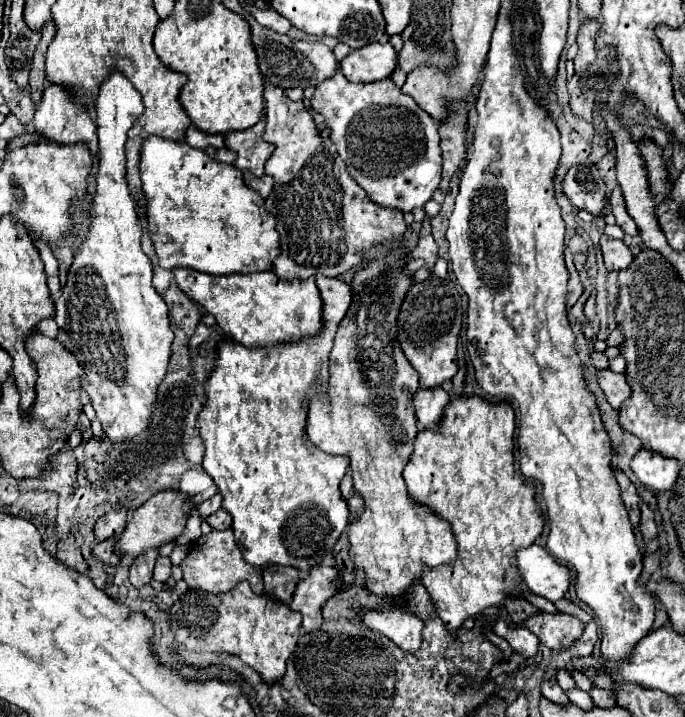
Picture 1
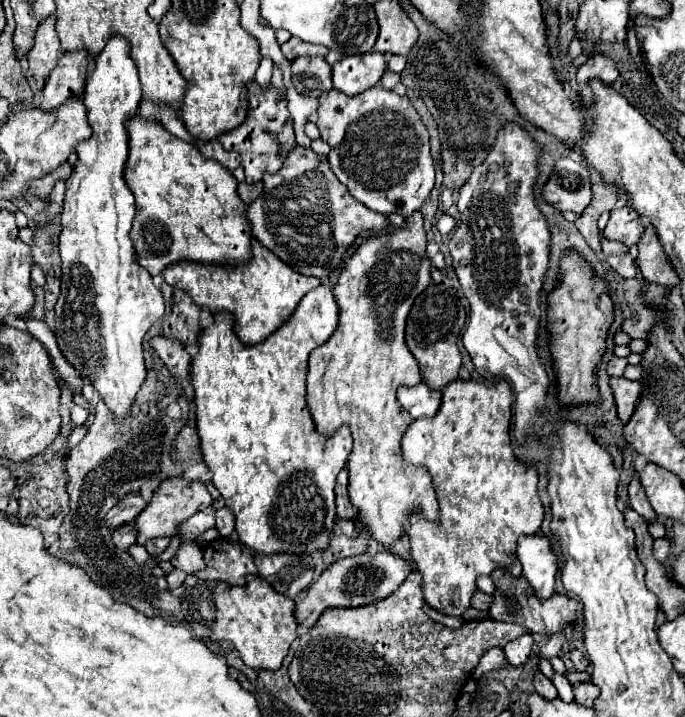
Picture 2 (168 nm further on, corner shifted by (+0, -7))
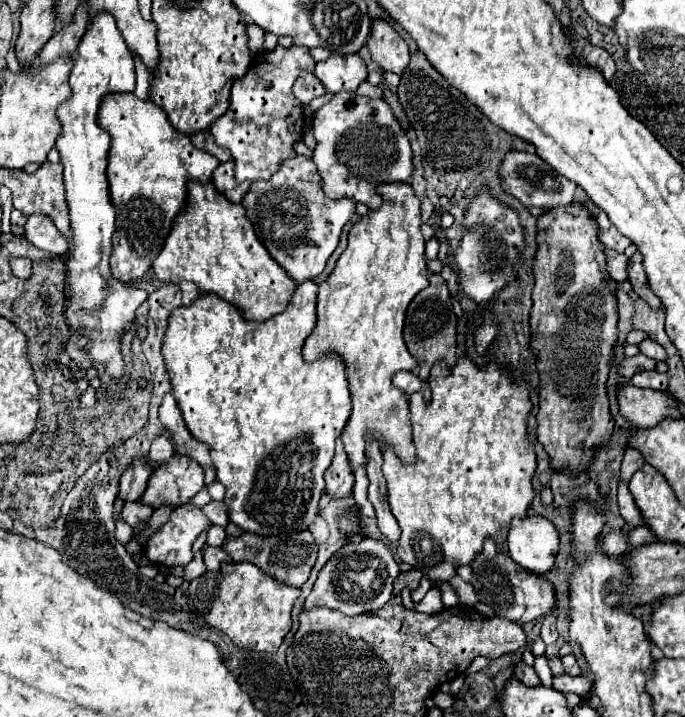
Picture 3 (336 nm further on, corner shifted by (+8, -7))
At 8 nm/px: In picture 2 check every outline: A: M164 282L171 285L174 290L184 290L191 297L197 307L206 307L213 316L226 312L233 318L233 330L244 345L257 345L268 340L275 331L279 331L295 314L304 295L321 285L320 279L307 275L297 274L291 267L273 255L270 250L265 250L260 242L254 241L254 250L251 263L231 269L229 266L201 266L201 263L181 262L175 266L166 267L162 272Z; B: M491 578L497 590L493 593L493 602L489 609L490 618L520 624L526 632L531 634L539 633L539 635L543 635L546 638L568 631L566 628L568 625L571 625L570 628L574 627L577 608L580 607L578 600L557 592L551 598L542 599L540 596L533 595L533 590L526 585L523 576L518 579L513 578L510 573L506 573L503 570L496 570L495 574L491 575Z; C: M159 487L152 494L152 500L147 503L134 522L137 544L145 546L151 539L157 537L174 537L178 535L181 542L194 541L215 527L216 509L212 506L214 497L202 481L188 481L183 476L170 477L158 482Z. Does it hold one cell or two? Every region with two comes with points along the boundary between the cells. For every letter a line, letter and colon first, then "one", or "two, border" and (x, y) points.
A: one
B: one
C: two, border (210, 507), (208, 506), (195, 512), (184, 521), (178, 527), (178, 534)

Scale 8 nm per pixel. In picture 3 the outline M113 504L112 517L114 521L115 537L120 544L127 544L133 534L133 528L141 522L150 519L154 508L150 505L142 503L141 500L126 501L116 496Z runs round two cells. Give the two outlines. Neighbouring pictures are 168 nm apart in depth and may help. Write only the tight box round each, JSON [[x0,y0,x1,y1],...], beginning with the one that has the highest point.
[[112,496,133,544],[121,500,154,528]]

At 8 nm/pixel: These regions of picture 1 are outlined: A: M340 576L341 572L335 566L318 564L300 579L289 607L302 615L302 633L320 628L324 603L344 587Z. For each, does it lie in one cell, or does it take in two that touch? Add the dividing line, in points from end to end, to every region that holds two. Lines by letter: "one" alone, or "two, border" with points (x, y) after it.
A: one

